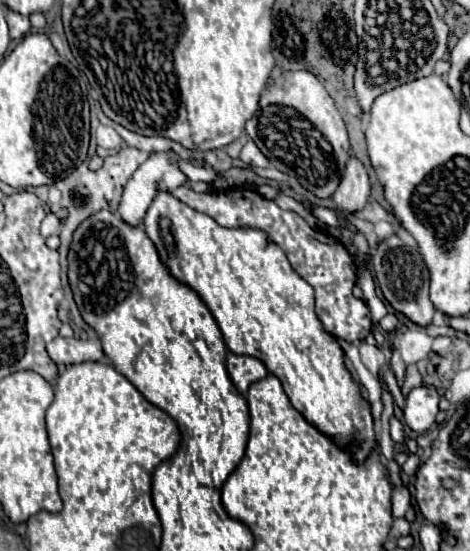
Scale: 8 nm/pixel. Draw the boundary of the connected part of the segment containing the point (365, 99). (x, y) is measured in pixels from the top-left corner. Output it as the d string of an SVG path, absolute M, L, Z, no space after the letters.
M361 50L361 58L357 62L357 72L355 72L355 92L359 98L359 104L365 112L369 112L373 100L383 92L383 86L369 84L367 82L367 70L365 70L365 50Z

